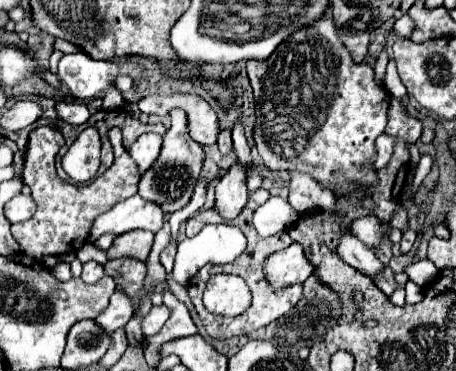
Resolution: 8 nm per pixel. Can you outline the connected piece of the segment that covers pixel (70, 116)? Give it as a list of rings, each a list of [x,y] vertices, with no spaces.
[[[57,102],[57,112],[59,112],[59,116],[65,120],[65,122],[69,122],[69,124],[73,124],[73,126],[79,126],[79,124],[85,124],[87,120],[89,120],[89,110],[87,110],[87,106],[85,104],[67,104],[67,102]]]

